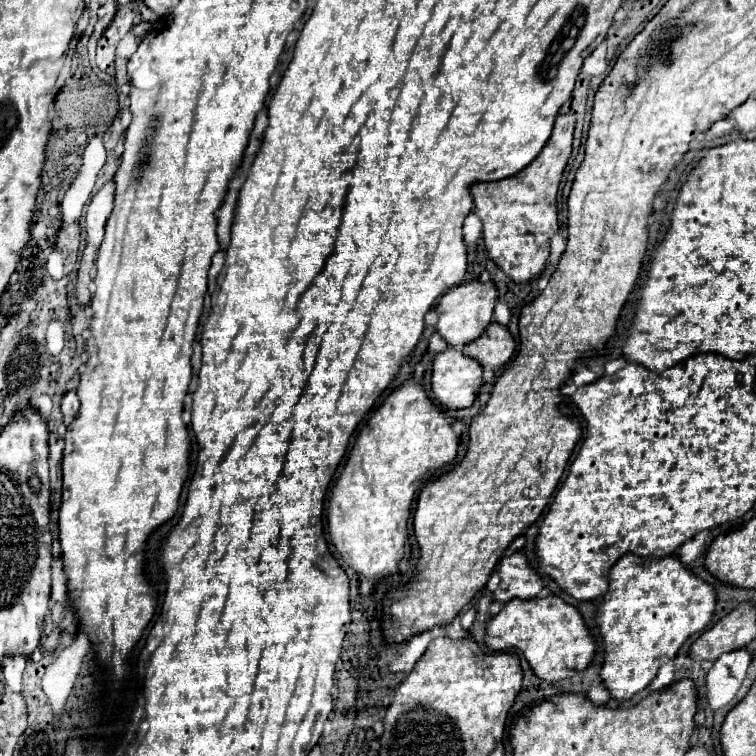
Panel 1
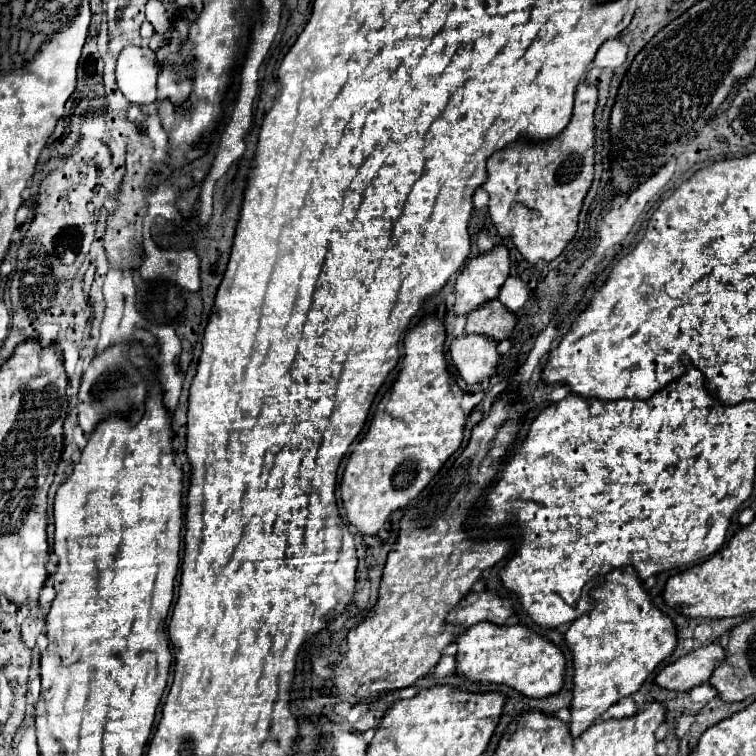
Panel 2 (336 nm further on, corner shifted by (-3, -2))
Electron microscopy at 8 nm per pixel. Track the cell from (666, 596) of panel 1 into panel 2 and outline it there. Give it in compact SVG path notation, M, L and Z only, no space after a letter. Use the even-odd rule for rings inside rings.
M633 566L607 574L607 582L593 590L595 608L579 616L565 632L575 660L571 734L579 736L619 698L635 694L647 676L677 648L675 622L665 616L643 588Z

